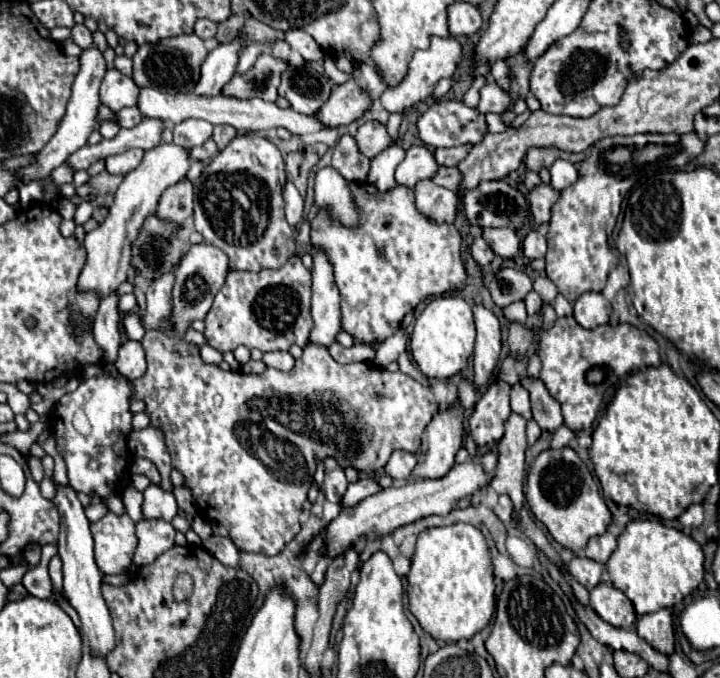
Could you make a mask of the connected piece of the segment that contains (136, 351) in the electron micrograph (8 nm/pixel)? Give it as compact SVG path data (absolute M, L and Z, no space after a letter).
M127 340L121 348L119 348L119 356L115 362L115 368L119 370L121 376L135 380L139 376L145 374L145 352L143 346L139 342Z

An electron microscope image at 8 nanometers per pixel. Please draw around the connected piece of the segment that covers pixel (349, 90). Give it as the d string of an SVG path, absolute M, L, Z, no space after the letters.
M351 78L345 84L337 86L337 90L333 90L331 98L317 112L317 116L325 126L337 128L361 118L369 108L371 108L369 94Z

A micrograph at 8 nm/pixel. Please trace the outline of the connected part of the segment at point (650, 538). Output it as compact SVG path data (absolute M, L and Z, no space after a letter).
M633 520L627 524L627 528L617 540L619 546L605 564L609 580L615 588L625 592L639 616L683 602L685 596L689 596L703 582L703 550L691 536L683 534L681 530L667 528L659 520Z

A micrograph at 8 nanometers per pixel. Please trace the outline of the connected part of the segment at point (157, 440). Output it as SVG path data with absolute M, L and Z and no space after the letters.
M147 426L139 432L131 432L129 440L127 440L127 446L129 446L129 452L133 456L139 456L139 458L147 458L151 460L157 468L159 468L159 474L161 474L161 482L159 486L167 492L173 490L173 484L171 484L171 458L169 458L169 452L167 452L167 446L163 442L163 432L153 428L153 426Z

